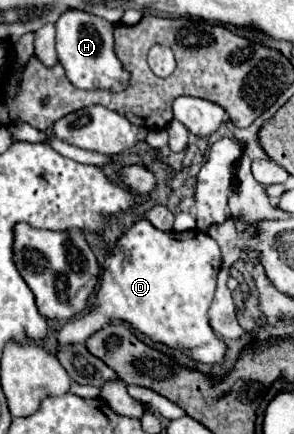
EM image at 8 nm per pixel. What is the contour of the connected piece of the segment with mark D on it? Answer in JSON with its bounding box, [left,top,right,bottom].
[59,217,225,363]

